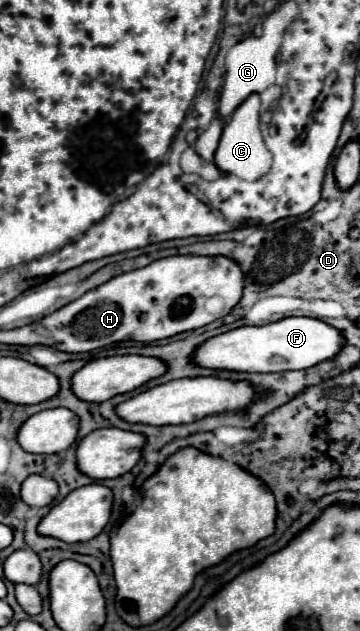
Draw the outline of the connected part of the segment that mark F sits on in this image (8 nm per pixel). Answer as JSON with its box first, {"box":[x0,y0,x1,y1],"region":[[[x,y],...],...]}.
{"box":[191,317,343,373],"region":[[[285,317],[261,327],[237,327],[207,339],[191,353],[191,363],[205,369],[225,369],[237,373],[271,373],[287,369],[307,369],[337,355],[343,337],[331,325],[309,317]]]}

